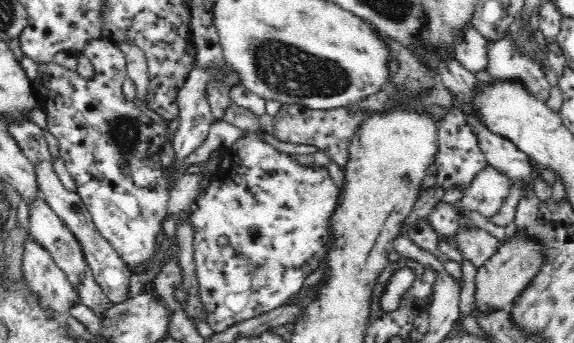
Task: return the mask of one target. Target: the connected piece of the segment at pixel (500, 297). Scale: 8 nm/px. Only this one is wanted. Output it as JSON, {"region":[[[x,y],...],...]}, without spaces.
{"region":[[[515,226],[507,229],[505,242],[499,245],[497,253],[477,269],[475,277],[475,303],[483,311],[506,310],[511,313],[512,306],[519,296],[533,283],[533,278],[542,272],[546,262],[547,248],[542,240],[515,231]]]}

